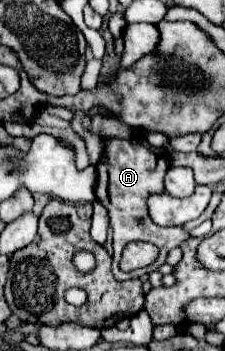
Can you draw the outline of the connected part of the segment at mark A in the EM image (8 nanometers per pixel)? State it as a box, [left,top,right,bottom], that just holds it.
[95,139,189,281]

